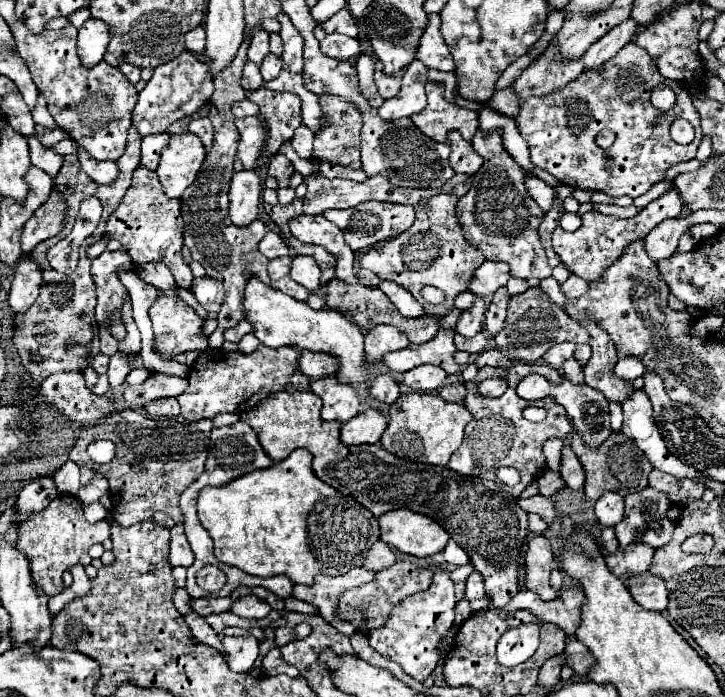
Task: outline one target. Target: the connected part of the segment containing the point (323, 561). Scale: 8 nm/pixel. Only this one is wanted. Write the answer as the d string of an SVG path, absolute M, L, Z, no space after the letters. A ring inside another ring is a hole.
M294 450L286 460L282 462L276 462L272 464L270 468L266 470L254 470L254 472L248 472L236 480L232 480L230 484L224 484L224 486L206 486L200 490L198 494L198 518L202 522L202 526L208 530L210 538L214 540L214 556L228 564L228 566L234 566L234 568L240 568L244 570L246 574L254 574L254 576L278 576L278 574L284 574L288 576L294 584L312 584L314 576L316 574L342 574L342 572L348 572L350 568L354 566L362 566L364 562L364 556L368 554L368 550L374 546L374 542L378 540L380 536L380 528L378 528L378 520L374 518L372 512L368 512L362 504L358 504L356 500L352 500L350 496L342 496L338 490L330 488L328 484L320 482L320 478L314 476L312 472L312 454L308 450Z

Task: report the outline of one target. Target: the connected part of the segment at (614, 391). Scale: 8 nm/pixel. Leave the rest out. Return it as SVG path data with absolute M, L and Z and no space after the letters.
M584 324L584 326L588 328L588 332L592 336L592 340L590 340L592 358L584 366L586 384L590 388L602 392L608 402L622 404L632 394L632 384L626 380L620 380L614 374L614 366L618 362L616 348L614 348L610 336L600 332L600 328L596 328L596 324Z

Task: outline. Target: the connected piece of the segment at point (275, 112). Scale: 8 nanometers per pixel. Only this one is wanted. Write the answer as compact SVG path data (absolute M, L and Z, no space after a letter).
M266 88L252 90L248 98L260 106L260 116L268 124L268 140L264 156L274 156L278 148L288 142L302 124L300 98L292 92L274 92Z

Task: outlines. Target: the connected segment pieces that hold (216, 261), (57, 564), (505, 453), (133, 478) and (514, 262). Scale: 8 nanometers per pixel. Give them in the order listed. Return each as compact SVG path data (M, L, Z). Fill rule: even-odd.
M248 34L242 42L242 46L238 48L234 60L214 76L214 94L212 94L212 104L210 104L210 114L208 118L214 124L214 146L212 150L206 154L204 166L200 168L196 182L190 184L190 188L184 192L182 196L182 218L184 218L184 244L190 248L192 258L200 264L204 264L206 272L210 278L216 278L224 284L226 290L226 298L220 306L220 312L216 316L218 320L218 328L214 330L214 334L208 338L210 348L222 348L224 342L224 330L234 328L240 320L246 318L242 300L244 300L244 288L246 282L250 278L258 278L264 284L270 284L266 266L268 266L268 258L258 251L258 242L264 238L266 234L266 226L256 220L248 226L248 230L238 228L230 222L228 216L228 190L230 190L230 180L234 174L232 162L236 158L236 146L238 146L238 132L234 126L234 116L230 112L230 106L234 100L242 100L246 98L246 92L240 86L240 76L242 76L242 68L246 62L246 50L250 46L252 34Z
M60 494L52 504L40 512L40 516L34 516L28 520L28 524L22 524L18 528L18 544L16 548L30 560L30 572L32 580L38 588L44 590L46 596L56 596L64 590L62 586L62 574L78 564L80 554L88 552L92 544L102 544L110 538L110 522L102 520L96 524L86 522L82 504L76 496Z
M514 362L508 370L502 370L502 368L492 368L492 366L484 366L478 370L476 378L466 382L466 398L464 398L464 406L472 412L472 422L464 428L464 442L460 446L460 450L450 458L450 464L448 468L452 468L454 472L460 472L464 476L478 476L478 478L488 478L488 480L496 480L496 470L500 466L512 466L516 468L518 472L524 472L520 474L522 476L522 482L516 484L514 488L508 488L508 486L502 486L502 490L506 494L510 494L512 498L518 498L518 494L530 484L534 482L540 474L542 474L542 468L544 468L544 454L542 454L542 446L548 438L566 438L568 432L572 430L572 424L564 412L564 406L556 404L552 400L552 396L546 396L538 402L526 402L522 400L518 394L516 394L516 384L526 378L528 374L542 374L544 378L550 380L550 384L560 384L562 382L562 376L558 370L550 368L550 366L538 366L538 364L526 364L526 362ZM488 376L504 376L508 378L508 390L500 396L500 398L486 398L486 396L480 396L476 392L476 386L478 382L482 382L484 378ZM526 406L542 406L546 408L548 416L544 422L540 424L532 424L528 420L524 420L522 416L522 410Z
M122 410L108 416L104 422L88 426L80 432L76 446L70 452L70 460L78 466L92 466L102 472L110 482L110 496L116 498L112 506L112 518L122 526L134 526L142 520L154 516L162 510L172 516L174 522L182 522L182 512L178 508L178 498L202 472L208 456L208 440L212 432L212 420L200 420L188 424L182 416L172 420L148 420L134 410ZM94 440L110 440L116 446L116 454L108 464L94 464L86 452L88 444Z
M478 130L472 146L484 158L484 164L474 174L470 192L462 196L456 206L456 218L462 226L464 238L474 248L478 248L486 260L500 260L510 264L510 274L514 278L548 278L552 274L552 266L548 264L544 246L538 238L538 226L544 212L530 198L524 186L526 172L502 146L502 130Z

